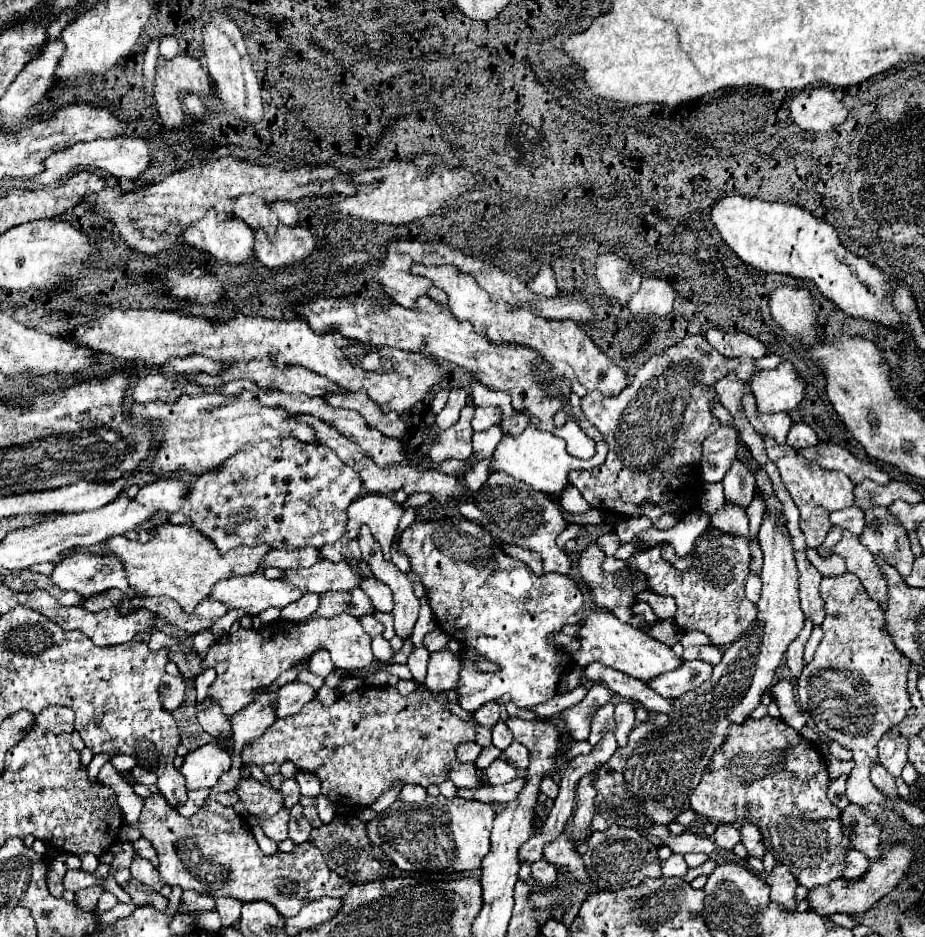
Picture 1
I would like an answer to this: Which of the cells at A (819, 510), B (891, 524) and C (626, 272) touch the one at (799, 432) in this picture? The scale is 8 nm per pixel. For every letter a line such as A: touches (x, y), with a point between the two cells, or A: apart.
A: touches (792, 447)
B: apart
C: apart

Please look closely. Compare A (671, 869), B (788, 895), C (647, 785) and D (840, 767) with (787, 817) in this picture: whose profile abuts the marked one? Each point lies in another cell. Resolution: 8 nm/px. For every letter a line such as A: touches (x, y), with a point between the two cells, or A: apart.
A: apart
B: touches (790, 871)
C: touches (712, 756)
D: touches (826, 770)

